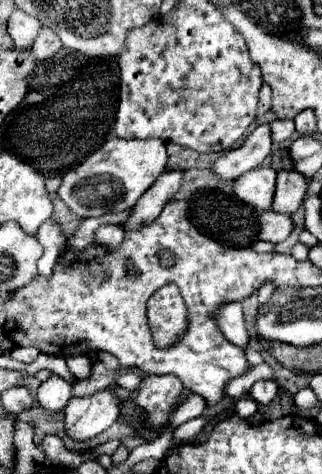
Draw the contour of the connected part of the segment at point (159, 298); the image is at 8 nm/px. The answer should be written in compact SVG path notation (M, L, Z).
M164 284L148 300L148 320L158 346L168 346L188 324L186 308L176 284Z

